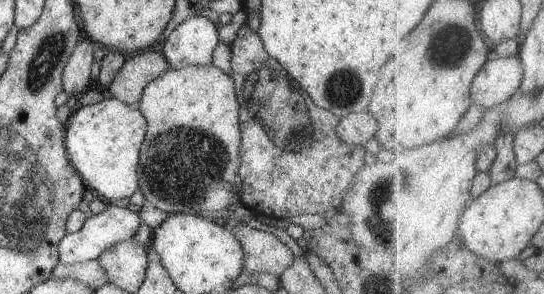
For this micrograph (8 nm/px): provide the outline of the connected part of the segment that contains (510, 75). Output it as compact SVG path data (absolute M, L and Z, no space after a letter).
M496 55L474 80L472 97L475 105L488 110L510 101L521 92L525 75L526 66L520 56L505 58Z

